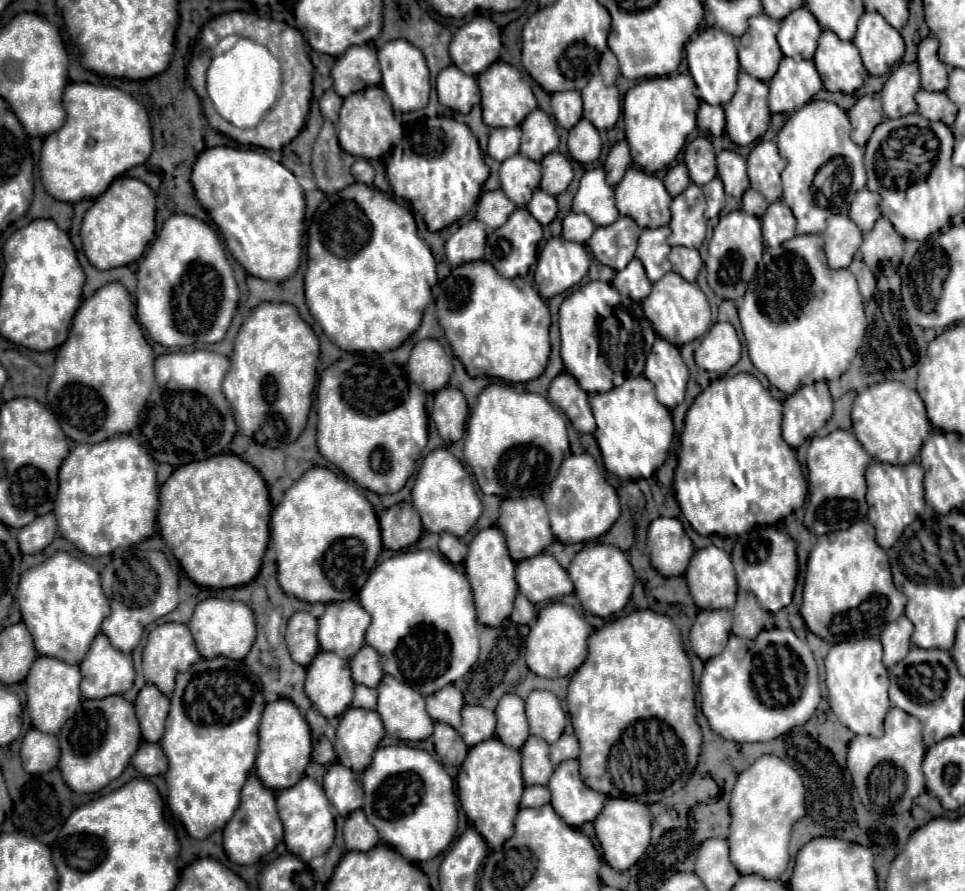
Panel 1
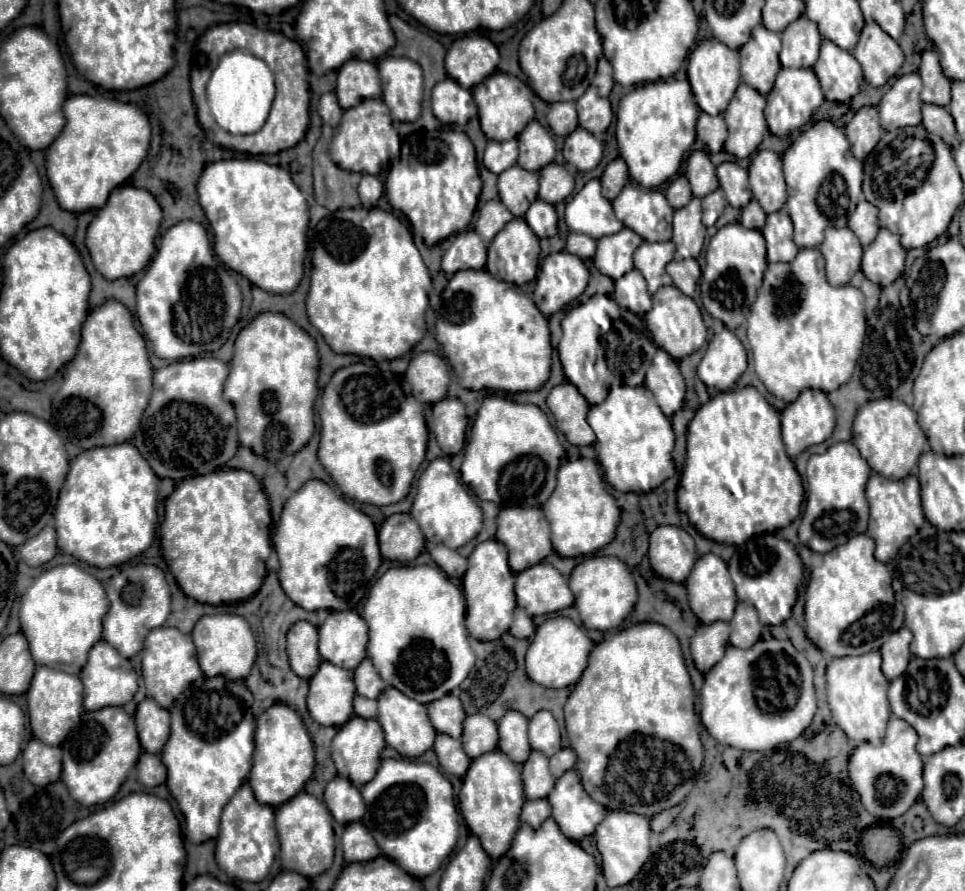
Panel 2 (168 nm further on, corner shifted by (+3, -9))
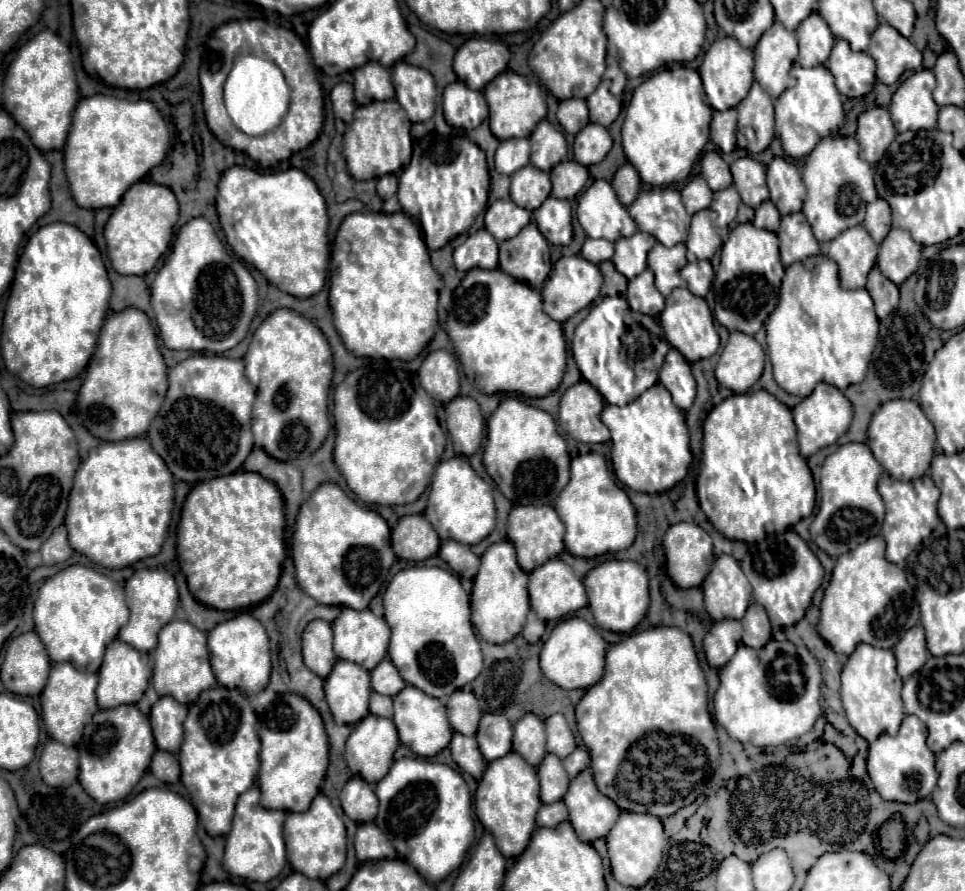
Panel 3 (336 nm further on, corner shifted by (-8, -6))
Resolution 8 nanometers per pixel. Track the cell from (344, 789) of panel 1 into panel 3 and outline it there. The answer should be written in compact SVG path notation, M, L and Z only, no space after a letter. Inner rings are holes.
M352 777L340 791L340 803L344 813L356 823L374 821L378 811L378 799L368 783L360 777Z

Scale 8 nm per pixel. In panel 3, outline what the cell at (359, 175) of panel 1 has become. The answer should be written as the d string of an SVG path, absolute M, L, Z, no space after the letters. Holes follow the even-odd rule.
M384 175L384 177L380 177L378 185L376 185L376 191L378 191L378 197L382 201L390 199L398 191L398 179L396 179L396 175Z

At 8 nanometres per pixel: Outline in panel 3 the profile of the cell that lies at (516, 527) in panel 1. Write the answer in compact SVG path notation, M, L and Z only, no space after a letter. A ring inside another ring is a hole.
M516 505L508 515L508 539L516 547L520 567L530 573L564 551L564 523L560 521L556 509L550 505Z

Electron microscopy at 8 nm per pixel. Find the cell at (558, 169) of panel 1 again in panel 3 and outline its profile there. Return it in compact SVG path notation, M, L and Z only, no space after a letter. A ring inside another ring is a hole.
M560 161L552 171L552 195L558 199L574 199L588 181L588 169L576 161Z

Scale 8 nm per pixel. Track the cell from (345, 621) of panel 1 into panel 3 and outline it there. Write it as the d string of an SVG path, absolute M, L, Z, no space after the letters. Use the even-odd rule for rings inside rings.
M344 607L342 613L338 615L338 619L332 623L332 629L334 629L334 651L336 651L338 659L358 663L364 669L372 671L386 657L390 629L388 629L386 621L382 617L376 617L370 609L356 611L356 609Z

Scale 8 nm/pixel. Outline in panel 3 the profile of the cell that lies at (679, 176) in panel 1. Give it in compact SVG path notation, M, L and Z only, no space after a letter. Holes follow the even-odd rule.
M696 175L694 179L690 179L684 189L682 189L682 203L688 211L688 215L694 215L700 209L710 207L712 201L712 191L708 187L708 183L704 183L704 179L700 175Z

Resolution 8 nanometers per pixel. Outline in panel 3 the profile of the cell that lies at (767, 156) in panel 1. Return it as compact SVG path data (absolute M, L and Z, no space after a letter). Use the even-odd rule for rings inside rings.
M774 157L766 167L766 179L770 189L770 201L780 215L798 213L806 199L806 189L800 179L800 171L784 157Z

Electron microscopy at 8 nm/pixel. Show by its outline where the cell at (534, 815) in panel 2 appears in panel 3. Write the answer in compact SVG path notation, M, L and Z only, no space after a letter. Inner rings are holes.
M562 801L542 805L538 815L536 815L536 825L538 827L556 827L560 821L568 819L568 809L564 807Z

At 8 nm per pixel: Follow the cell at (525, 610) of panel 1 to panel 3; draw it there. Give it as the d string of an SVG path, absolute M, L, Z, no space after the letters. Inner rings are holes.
M534 611L528 613L528 623L522 629L522 635L524 635L524 639L528 643L536 643L536 641L542 639L542 635L544 635L544 621L540 621Z

